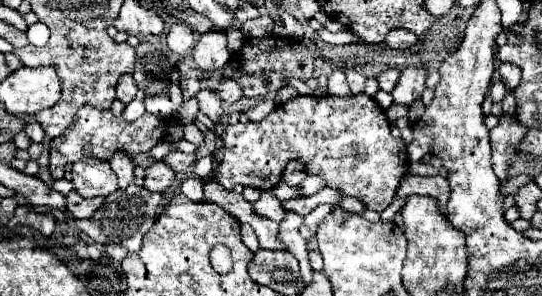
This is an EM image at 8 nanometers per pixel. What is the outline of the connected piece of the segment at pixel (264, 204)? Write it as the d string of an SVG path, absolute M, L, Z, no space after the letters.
M272 189L270 191L262 191L262 195L260 195L260 199L253 204L254 209L258 209L258 213L262 213L264 217L268 217L268 219L272 219L272 221L282 221L282 213L284 213L284 209L282 209L282 205L280 205L280 201L274 197L274 193L272 193Z

